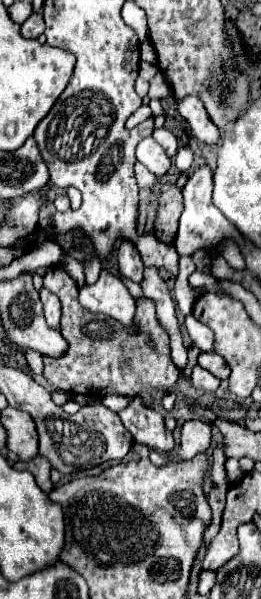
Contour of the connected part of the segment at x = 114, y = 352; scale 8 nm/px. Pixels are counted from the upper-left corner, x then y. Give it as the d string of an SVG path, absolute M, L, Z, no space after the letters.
M56 265L46 271L44 287L58 295L62 301L60 333L68 341L68 351L62 357L44 357L42 377L52 387L86 397L104 397L108 393L142 397L142 393L150 390L170 391L170 387L174 387L180 377L180 369L174 367L170 359L170 335L160 325L156 317L156 303L152 299L138 299L132 335L128 327L114 321L112 317L84 311L78 303L78 285L62 267Z

